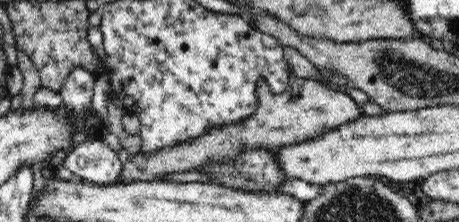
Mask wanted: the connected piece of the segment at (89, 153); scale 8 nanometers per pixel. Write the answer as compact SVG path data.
M94 138L76 145L62 162L65 173L95 184L116 183L123 170L116 151Z

